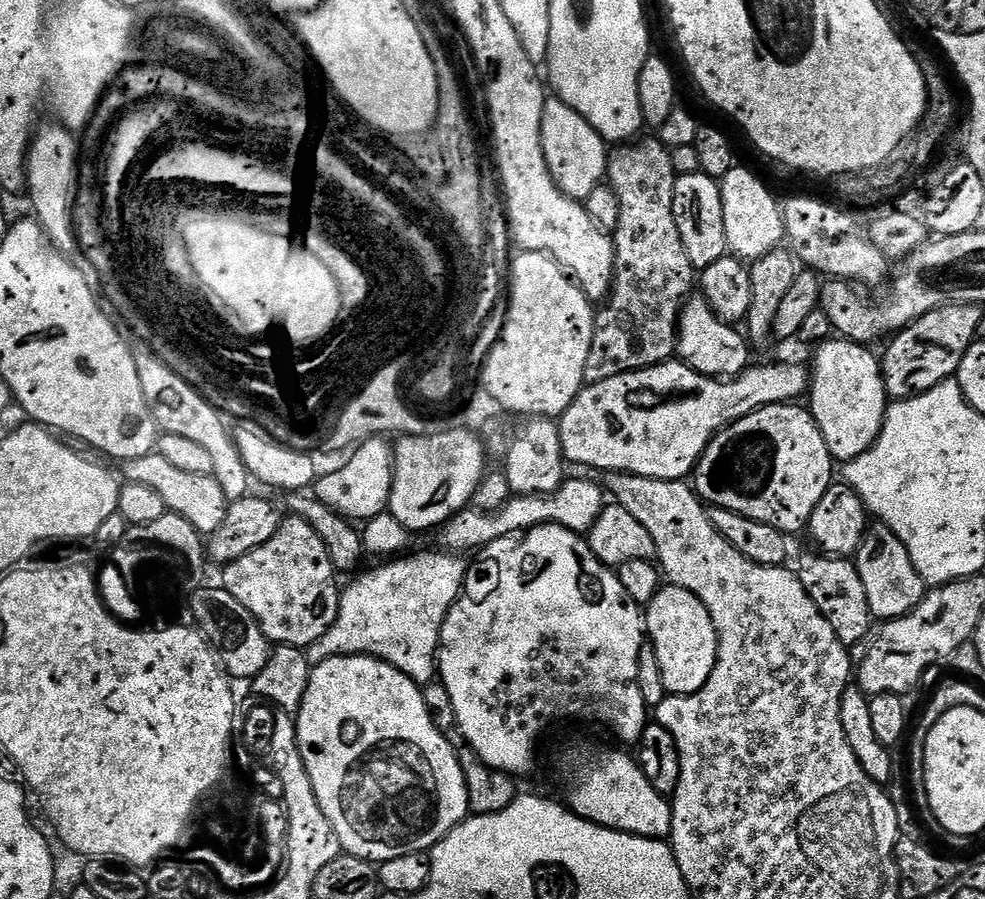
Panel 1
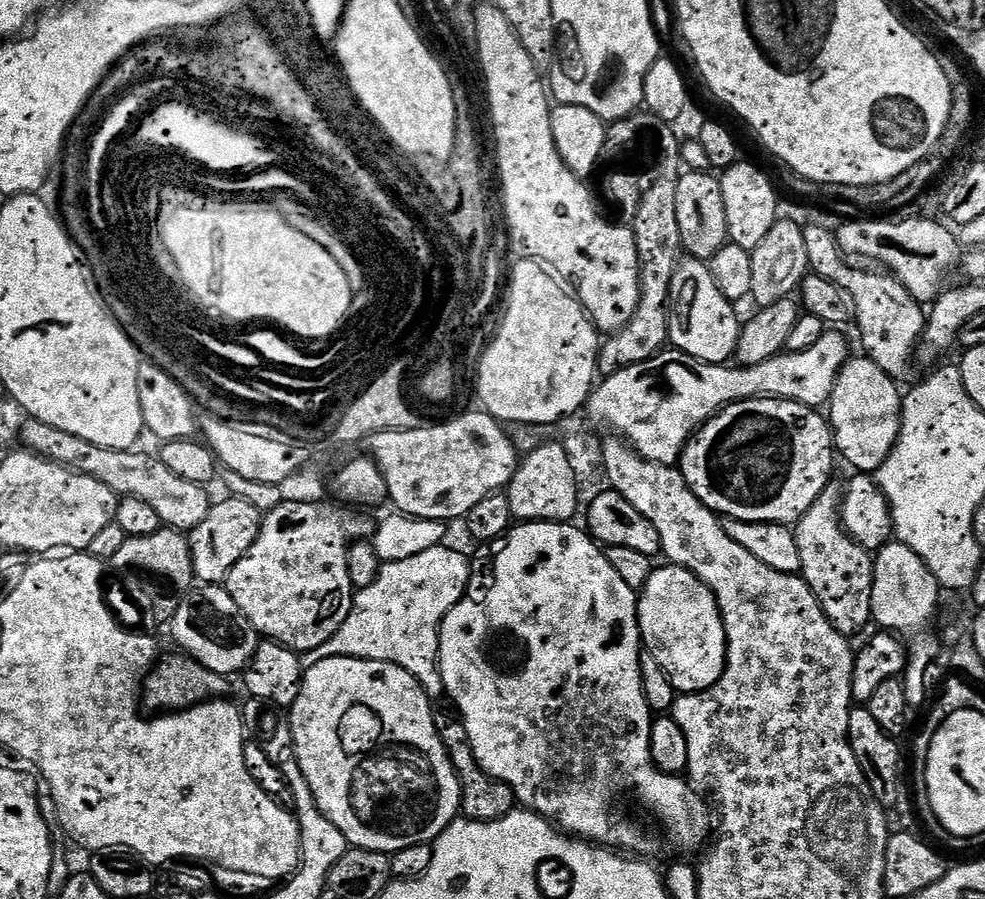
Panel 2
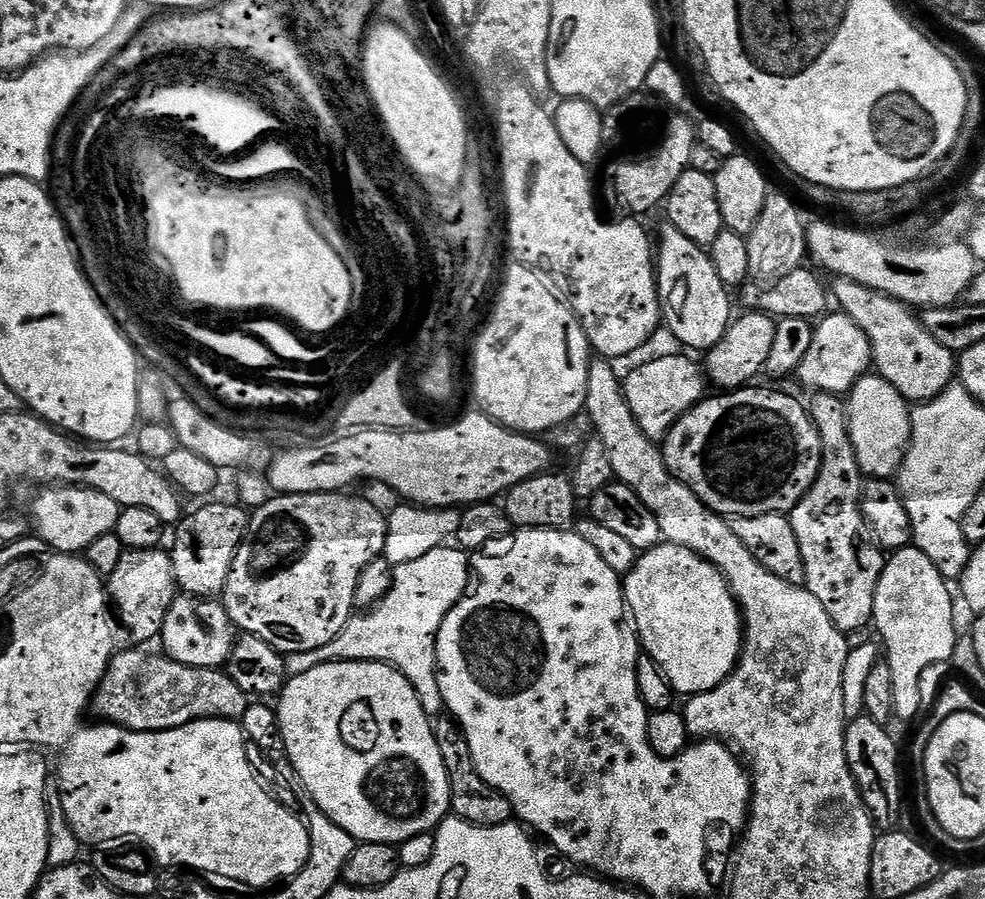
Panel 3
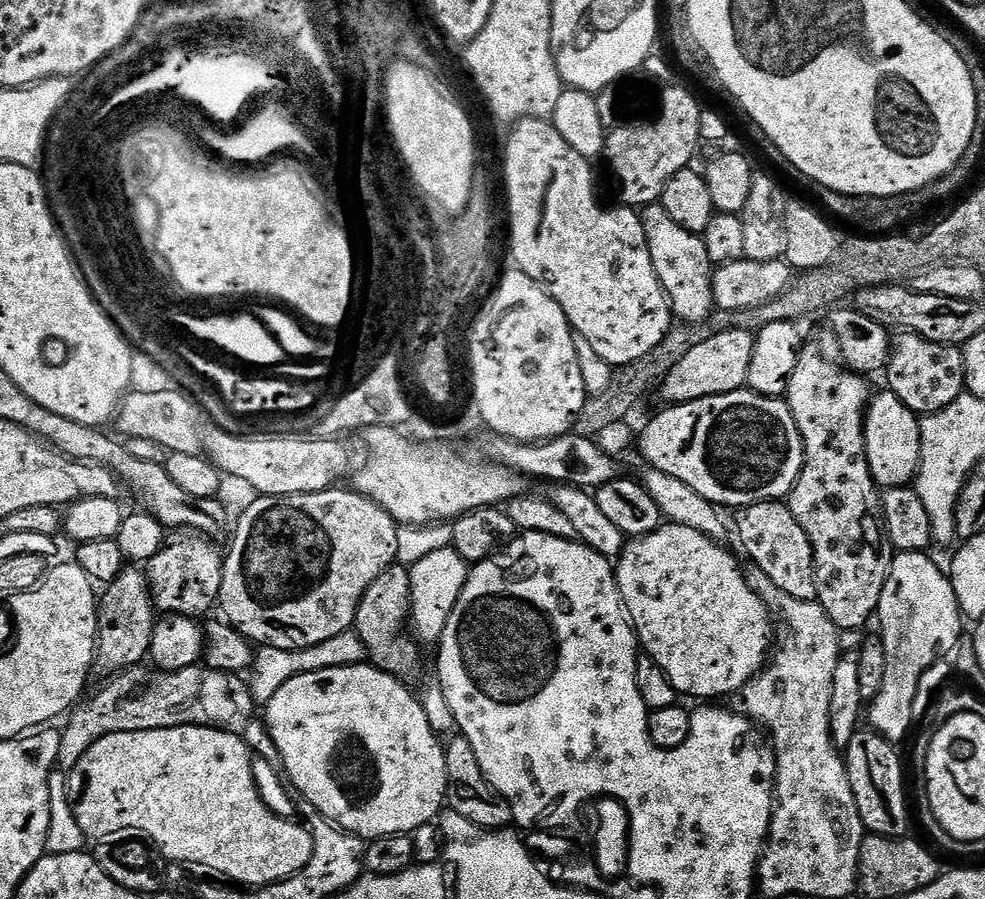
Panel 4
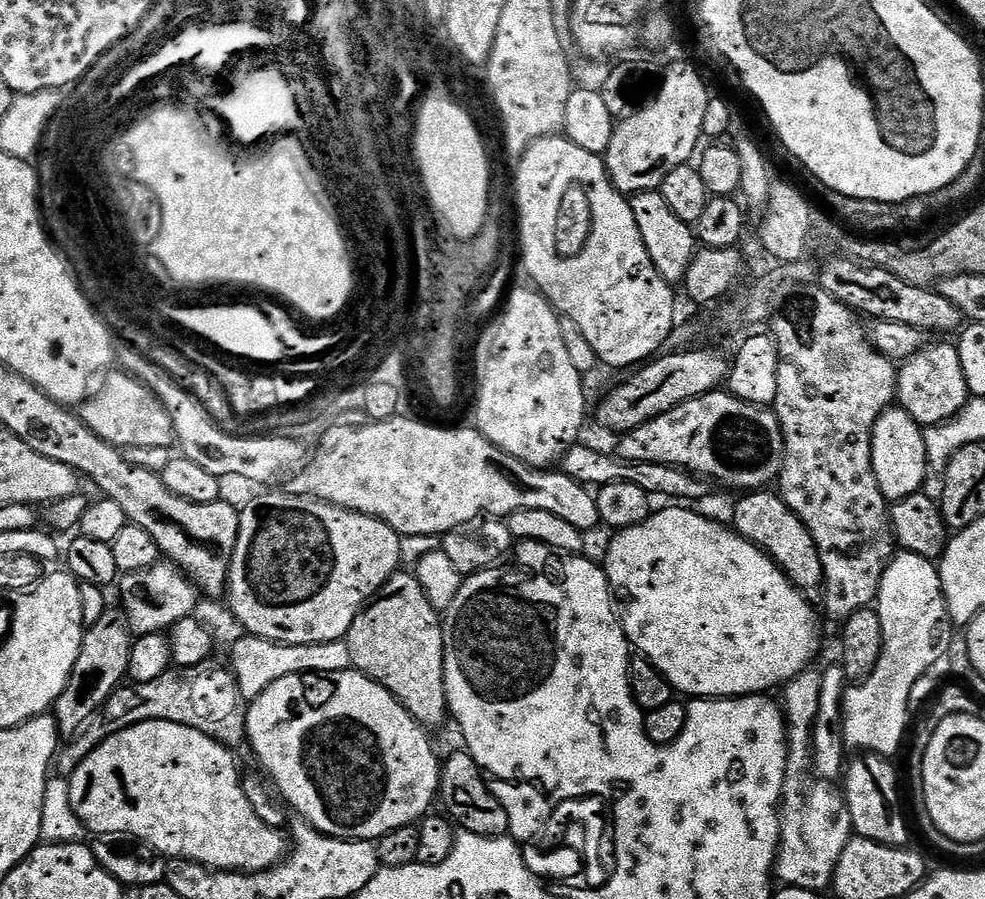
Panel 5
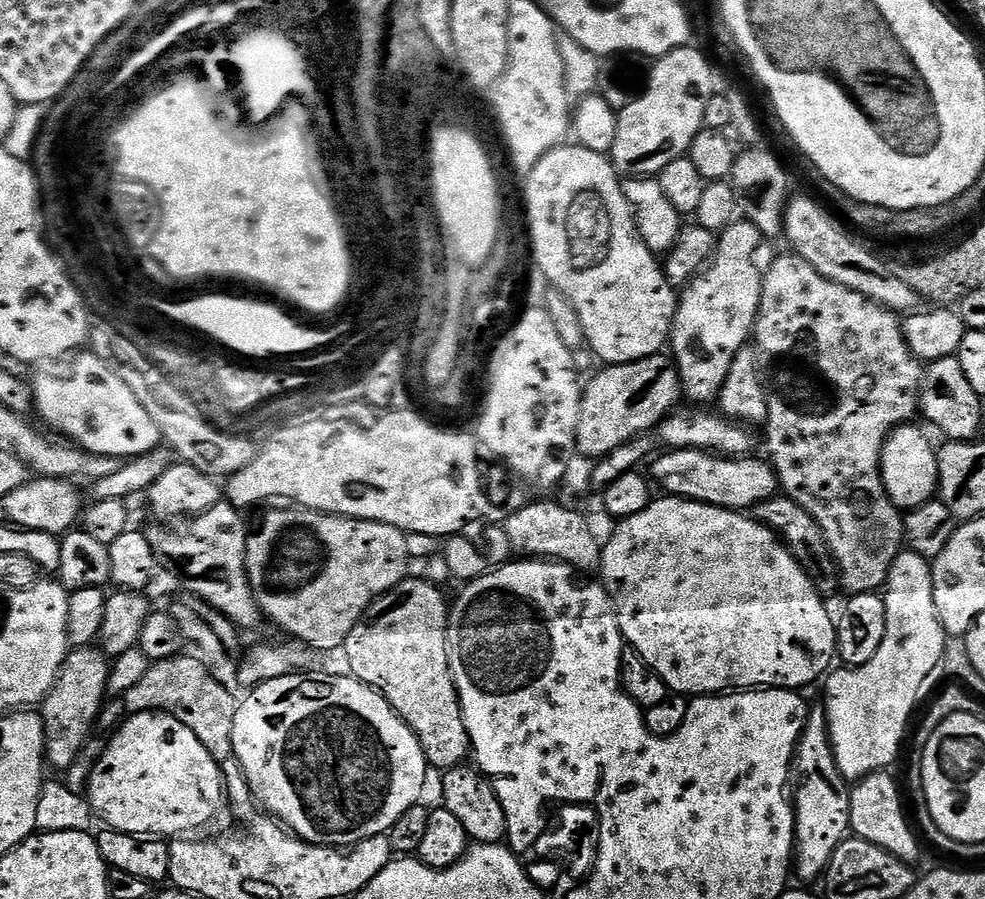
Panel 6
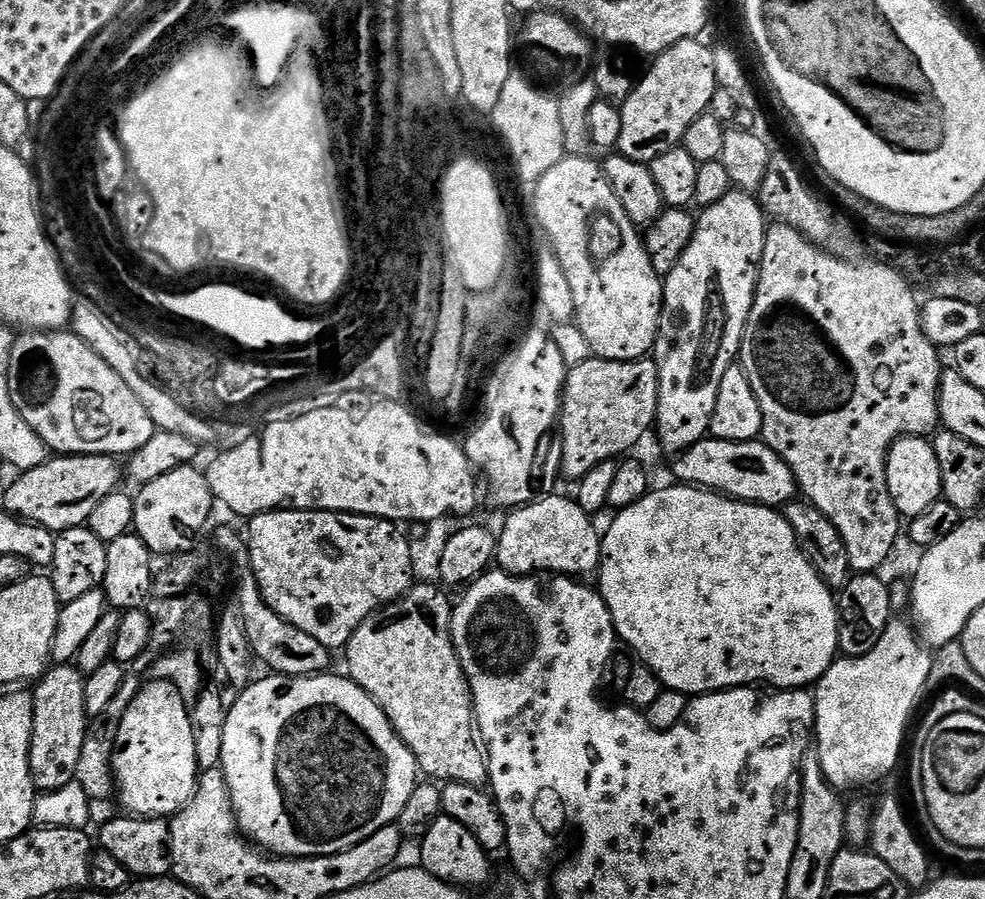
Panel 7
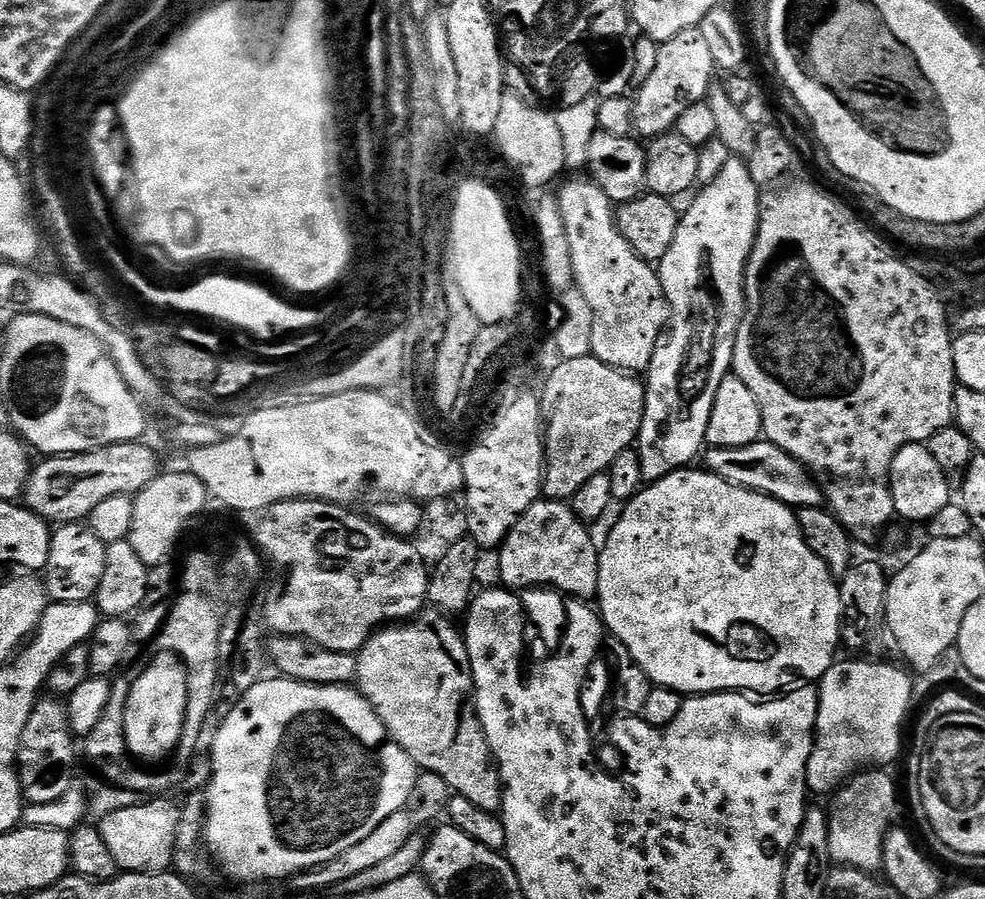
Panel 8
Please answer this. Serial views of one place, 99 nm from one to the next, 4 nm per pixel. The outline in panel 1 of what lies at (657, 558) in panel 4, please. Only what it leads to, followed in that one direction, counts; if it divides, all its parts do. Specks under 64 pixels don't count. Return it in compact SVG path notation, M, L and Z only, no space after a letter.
M671 582L665 583L646 606L646 636L658 654L665 693L693 696L710 678L716 665L718 638L710 610L690 590Z

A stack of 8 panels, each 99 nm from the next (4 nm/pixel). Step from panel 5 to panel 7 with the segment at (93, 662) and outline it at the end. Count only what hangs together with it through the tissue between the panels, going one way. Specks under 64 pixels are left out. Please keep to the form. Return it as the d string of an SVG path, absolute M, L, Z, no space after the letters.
M53 663L32 692L34 718L32 719L32 745L30 746L30 774L40 792L58 790L73 783L82 755L83 743L89 731L90 717L86 710L85 675L75 663Z

